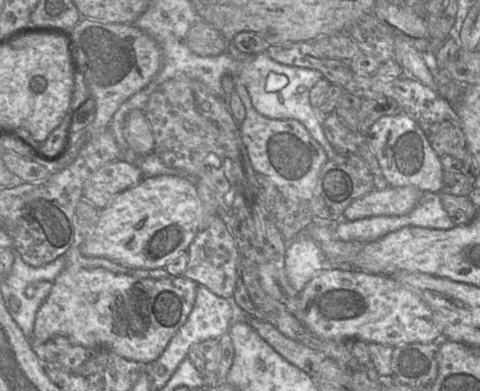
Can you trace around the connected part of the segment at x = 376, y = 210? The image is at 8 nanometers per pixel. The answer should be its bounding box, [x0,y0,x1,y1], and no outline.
[342,186,421,221]

